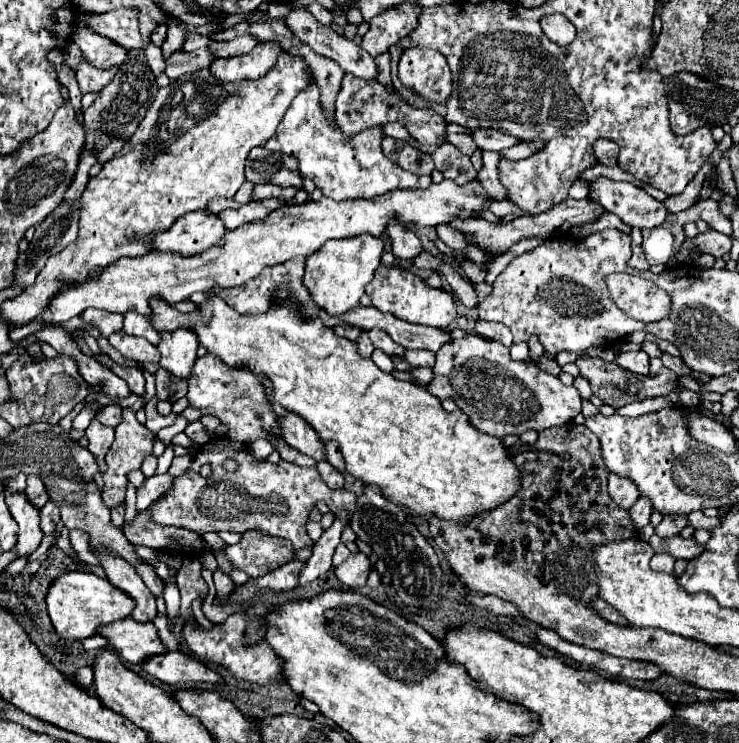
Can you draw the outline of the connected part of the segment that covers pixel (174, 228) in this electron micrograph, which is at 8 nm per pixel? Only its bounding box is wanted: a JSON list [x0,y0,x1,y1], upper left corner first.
[152,210,226,254]

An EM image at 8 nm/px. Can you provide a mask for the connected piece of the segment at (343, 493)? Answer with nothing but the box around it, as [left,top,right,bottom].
[148,436,356,550]

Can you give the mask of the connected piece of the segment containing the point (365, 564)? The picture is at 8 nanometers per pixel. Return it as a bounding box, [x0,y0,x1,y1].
[336,552,370,586]

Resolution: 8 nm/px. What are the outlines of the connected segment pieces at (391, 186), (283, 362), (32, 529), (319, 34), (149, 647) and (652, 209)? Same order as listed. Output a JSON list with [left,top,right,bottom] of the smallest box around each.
[[266,80,432,202],[152,296,520,522],[6,490,44,556],[286,8,378,80],[100,618,168,664],[588,176,668,228]]

